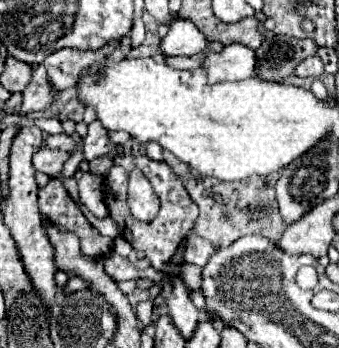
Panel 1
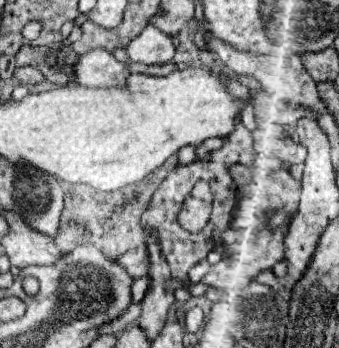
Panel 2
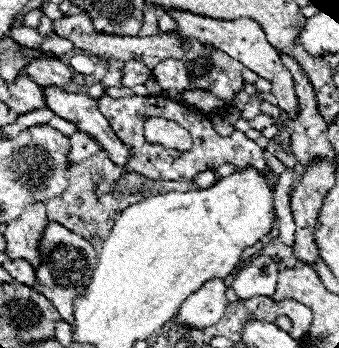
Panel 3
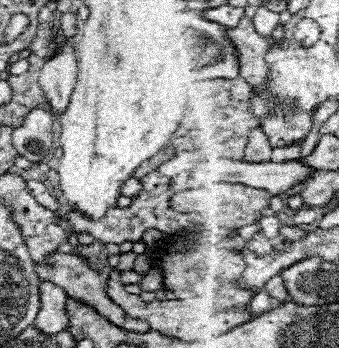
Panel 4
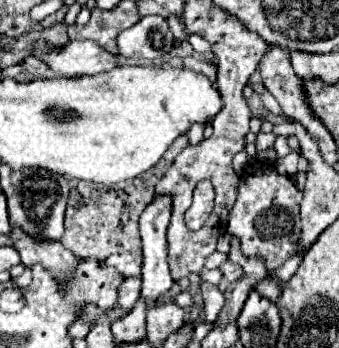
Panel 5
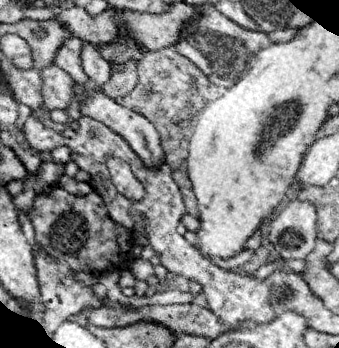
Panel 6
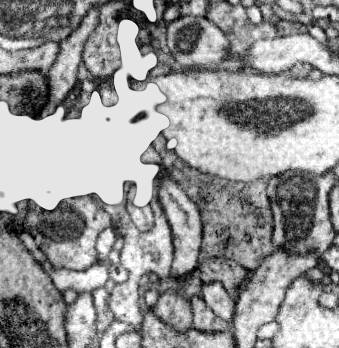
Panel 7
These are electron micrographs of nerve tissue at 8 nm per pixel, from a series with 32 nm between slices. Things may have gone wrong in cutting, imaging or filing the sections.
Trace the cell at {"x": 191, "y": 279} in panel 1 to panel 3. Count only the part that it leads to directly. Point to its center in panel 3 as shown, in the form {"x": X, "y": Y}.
{"x": 62, "y": 125}

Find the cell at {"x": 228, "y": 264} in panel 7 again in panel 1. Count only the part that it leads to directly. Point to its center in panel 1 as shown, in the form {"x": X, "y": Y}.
{"x": 198, "y": 251}

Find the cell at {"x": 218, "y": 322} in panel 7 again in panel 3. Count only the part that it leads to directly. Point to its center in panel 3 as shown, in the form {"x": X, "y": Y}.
{"x": 23, "y": 94}

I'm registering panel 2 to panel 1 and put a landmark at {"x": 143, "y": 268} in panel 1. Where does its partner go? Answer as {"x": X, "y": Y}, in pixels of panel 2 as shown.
{"x": 194, "y": 276}

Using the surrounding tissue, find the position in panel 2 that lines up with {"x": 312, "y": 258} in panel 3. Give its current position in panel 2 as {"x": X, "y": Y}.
{"x": 201, "y": 19}

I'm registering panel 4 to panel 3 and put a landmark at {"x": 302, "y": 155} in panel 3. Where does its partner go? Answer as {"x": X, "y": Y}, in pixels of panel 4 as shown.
{"x": 74, "y": 262}

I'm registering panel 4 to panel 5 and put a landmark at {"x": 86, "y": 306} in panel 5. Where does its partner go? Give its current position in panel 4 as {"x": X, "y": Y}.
{"x": 307, "y": 108}

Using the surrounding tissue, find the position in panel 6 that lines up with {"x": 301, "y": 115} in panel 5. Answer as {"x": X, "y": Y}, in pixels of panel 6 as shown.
{"x": 142, "y": 316}

